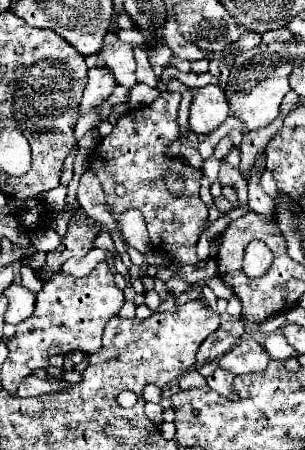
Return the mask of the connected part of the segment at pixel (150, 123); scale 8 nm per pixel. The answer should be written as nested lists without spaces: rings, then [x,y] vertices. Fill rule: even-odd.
[[[162,91],[160,97],[146,107],[130,109],[124,117],[120,117],[114,125],[114,131],[104,137],[98,147],[90,155],[90,167],[96,171],[108,205],[118,213],[122,205],[122,195],[116,195],[116,185],[126,189],[128,209],[140,209],[144,216],[150,240],[160,251],[172,251],[172,255],[182,265],[196,265],[196,243],[200,233],[208,223],[208,207],[198,195],[200,189],[200,171],[184,163],[176,157],[166,157],[166,147],[180,139],[178,131],[178,107],[182,101],[182,93]],[[174,171],[180,175],[184,183],[184,191],[180,197],[168,191],[164,175]]]

